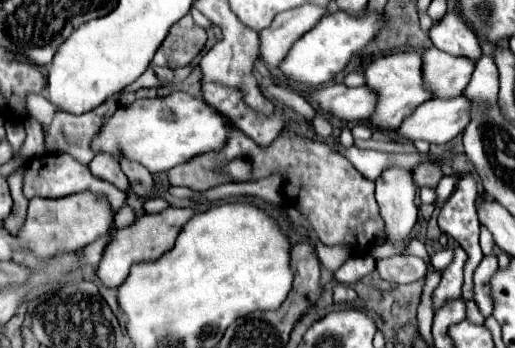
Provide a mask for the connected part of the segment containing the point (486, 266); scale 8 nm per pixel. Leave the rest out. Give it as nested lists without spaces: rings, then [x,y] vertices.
[[[488,256],[488,258],[482,258],[480,266],[474,272],[474,298],[476,298],[476,304],[478,304],[480,312],[486,318],[494,310],[492,292],[490,292],[490,278],[496,274],[496,270],[498,270],[498,258]]]

